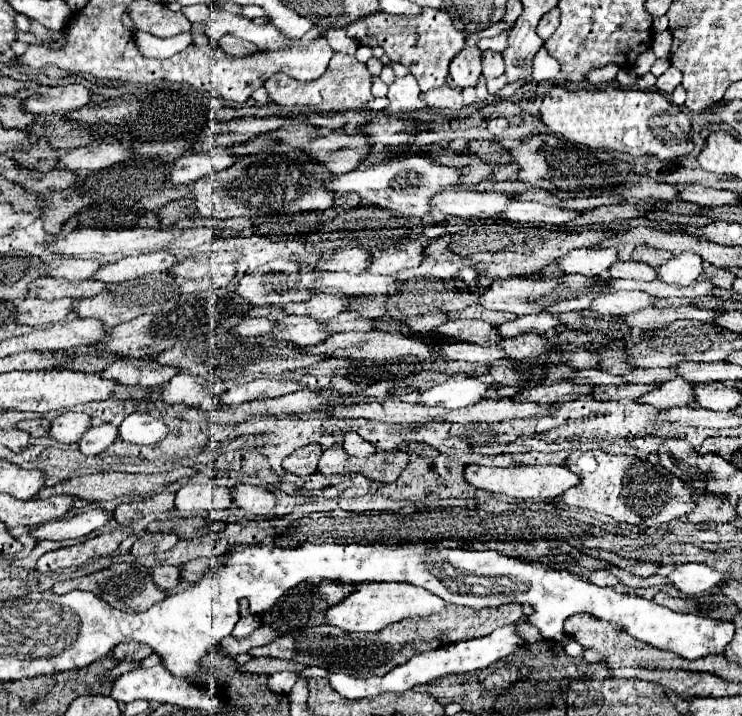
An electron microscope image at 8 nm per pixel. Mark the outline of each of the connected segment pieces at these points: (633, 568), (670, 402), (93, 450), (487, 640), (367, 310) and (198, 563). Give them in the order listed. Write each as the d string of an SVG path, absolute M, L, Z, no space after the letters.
M630 560L630 566L628 566L628 562L624 562L624 568L630 570L634 576L648 578L648 576L656 574L658 564L654 564L654 562L636 562L636 560Z
M676 376L674 380L660 384L658 390L638 398L638 402L650 404L654 408L692 406L692 388L696 388L696 384L688 384L688 380L680 380L680 376Z
M98 424L92 426L78 442L80 452L86 456L94 456L94 454L102 454L110 444L114 444L118 440L118 426L114 424Z
M502 626L502 628L498 628L492 634L482 636L482 638L462 640L462 642L456 642L456 644L444 644L444 646L432 650L432 652L416 654L406 664L400 664L400 666L392 668L384 676L372 676L368 680L362 680L362 678L354 678L354 676L348 676L347 674L330 672L328 680L334 684L336 691L346 698L366 698L366 696L378 696L378 694L384 694L384 692L406 692L406 690L412 690L414 686L428 684L428 682L432 682L436 678L442 678L442 676L448 676L448 674L464 674L464 672L488 668L490 664L500 662L502 658L512 654L520 644L524 644L524 640L512 630L512 626Z
M366 296L366 298L356 298L354 304L350 306L350 310L358 310L362 316L378 320L378 318L386 316L386 308L384 308L386 300L388 300L388 296Z
M214 556L214 558L196 558L190 560L182 566L182 580L190 580L196 582L200 580L200 576L204 576L204 572L210 572L212 568L220 566L224 562L222 556Z

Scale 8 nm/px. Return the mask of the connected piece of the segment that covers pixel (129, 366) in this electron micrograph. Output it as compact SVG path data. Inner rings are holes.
M126 358L110 364L102 376L104 378L116 378L120 384L128 386L162 386L172 376L180 374L178 368L168 368L162 364L156 364L154 358Z

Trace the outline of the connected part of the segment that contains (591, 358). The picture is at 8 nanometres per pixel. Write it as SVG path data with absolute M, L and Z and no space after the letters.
M575 351L564 352L561 363L568 364L577 370L584 370L590 367L597 367L600 362L601 353L599 351Z

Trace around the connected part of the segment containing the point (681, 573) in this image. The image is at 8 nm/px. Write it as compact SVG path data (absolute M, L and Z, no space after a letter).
M682 564L676 566L670 574L668 574L670 584L680 590L686 596L696 596L702 594L714 586L720 586L724 582L724 578L720 576L720 572L708 568L706 564Z

